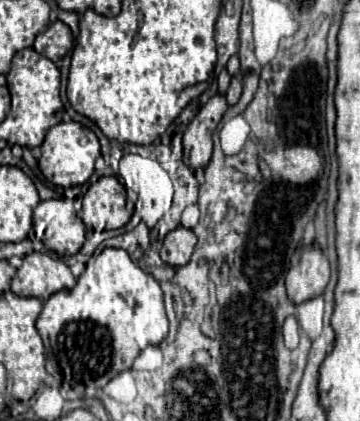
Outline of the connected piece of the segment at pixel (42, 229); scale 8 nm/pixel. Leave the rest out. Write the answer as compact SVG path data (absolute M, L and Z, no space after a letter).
M64 198L42 200L34 208L34 232L58 256L72 256L84 244L86 226Z

